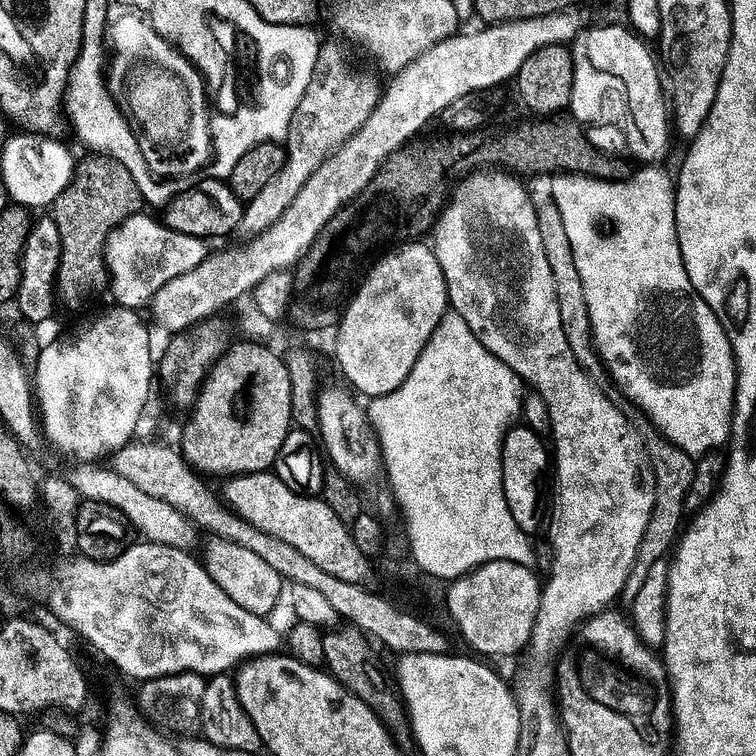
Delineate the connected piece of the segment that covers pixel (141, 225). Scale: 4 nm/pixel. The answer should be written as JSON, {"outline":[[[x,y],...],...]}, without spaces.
{"outline":[[[146,212],[132,215],[111,232],[107,240],[107,268],[109,275],[109,291],[115,299],[114,302],[121,308],[139,311],[142,307],[149,307],[158,291],[162,290],[168,282],[186,275],[188,272],[198,268],[210,255],[209,247],[205,241],[190,238],[189,235],[178,234],[165,227],[161,221],[156,221]]]}

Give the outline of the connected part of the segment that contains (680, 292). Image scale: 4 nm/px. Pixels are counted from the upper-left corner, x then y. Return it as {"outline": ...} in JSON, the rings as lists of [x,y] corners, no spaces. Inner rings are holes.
{"outline":[[[648,166],[643,170],[637,171],[635,175],[623,182],[613,182],[611,180],[592,180],[589,176],[569,176],[567,174],[560,174],[551,181],[552,192],[551,197],[556,201],[562,218],[566,222],[566,234],[570,234],[570,246],[574,246],[574,258],[578,262],[578,274],[582,274],[582,287],[586,290],[586,306],[590,306],[590,322],[592,323],[592,333],[594,334],[594,342],[596,349],[600,351],[600,360],[607,368],[611,383],[616,383],[622,391],[625,392],[627,399],[633,404],[637,404],[645,414],[648,415],[649,420],[652,421],[655,431],[659,432],[665,440],[669,440],[671,444],[676,444],[683,452],[687,452],[693,458],[701,458],[716,449],[723,449],[729,443],[732,435],[732,417],[736,411],[736,356],[732,352],[732,347],[728,341],[726,330],[718,322],[718,318],[714,314],[714,310],[710,310],[710,306],[706,306],[706,302],[698,294],[698,290],[694,290],[694,286],[690,282],[690,274],[686,274],[686,266],[682,258],[682,250],[678,242],[678,230],[676,229],[676,184],[663,172],[663,167]]]}

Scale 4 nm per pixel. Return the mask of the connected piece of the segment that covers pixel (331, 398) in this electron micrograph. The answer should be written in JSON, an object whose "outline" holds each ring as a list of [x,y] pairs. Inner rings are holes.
{"outline":[[[347,387],[328,388],[319,393],[318,433],[324,439],[327,459],[348,480],[356,484],[368,484],[382,472],[382,453],[376,430],[368,418],[367,411],[356,405],[357,397]],[[324,392],[324,393],[323,393]],[[352,396],[353,397],[352,397]],[[356,399],[356,400],[355,400]]]}

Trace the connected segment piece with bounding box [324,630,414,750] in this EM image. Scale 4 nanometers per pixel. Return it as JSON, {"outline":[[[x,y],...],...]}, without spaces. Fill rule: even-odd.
{"outline":[[[347,630],[348,632],[332,632],[324,636],[325,644],[325,665],[327,671],[336,677],[336,681],[348,692],[354,695],[380,719],[388,732],[396,739],[396,743],[401,749],[408,750],[413,747],[414,737],[412,725],[408,718],[408,710],[402,699],[401,693],[397,691],[390,681],[384,677],[384,672],[380,669],[380,664],[376,661],[376,656],[372,653],[369,637],[361,631]]]}

